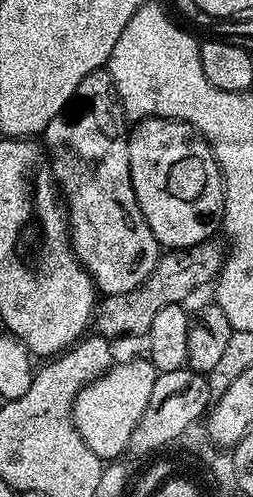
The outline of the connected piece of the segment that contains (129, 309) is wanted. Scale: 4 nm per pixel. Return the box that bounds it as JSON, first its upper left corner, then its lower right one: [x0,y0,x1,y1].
[92,240,224,340]

